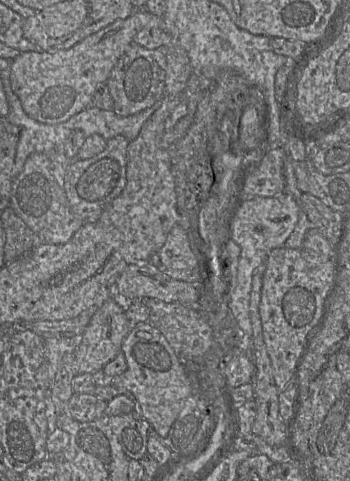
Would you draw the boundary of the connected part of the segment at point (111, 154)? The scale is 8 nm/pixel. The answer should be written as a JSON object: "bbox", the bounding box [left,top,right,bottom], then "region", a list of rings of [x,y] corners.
{"bbox":[64,135,129,222],"region":[[[117,135],[107,140],[106,148],[90,159],[74,159],[70,162],[64,180],[66,193],[72,212],[85,222],[94,222],[102,209],[121,194],[126,186],[127,148],[129,140]]]}

